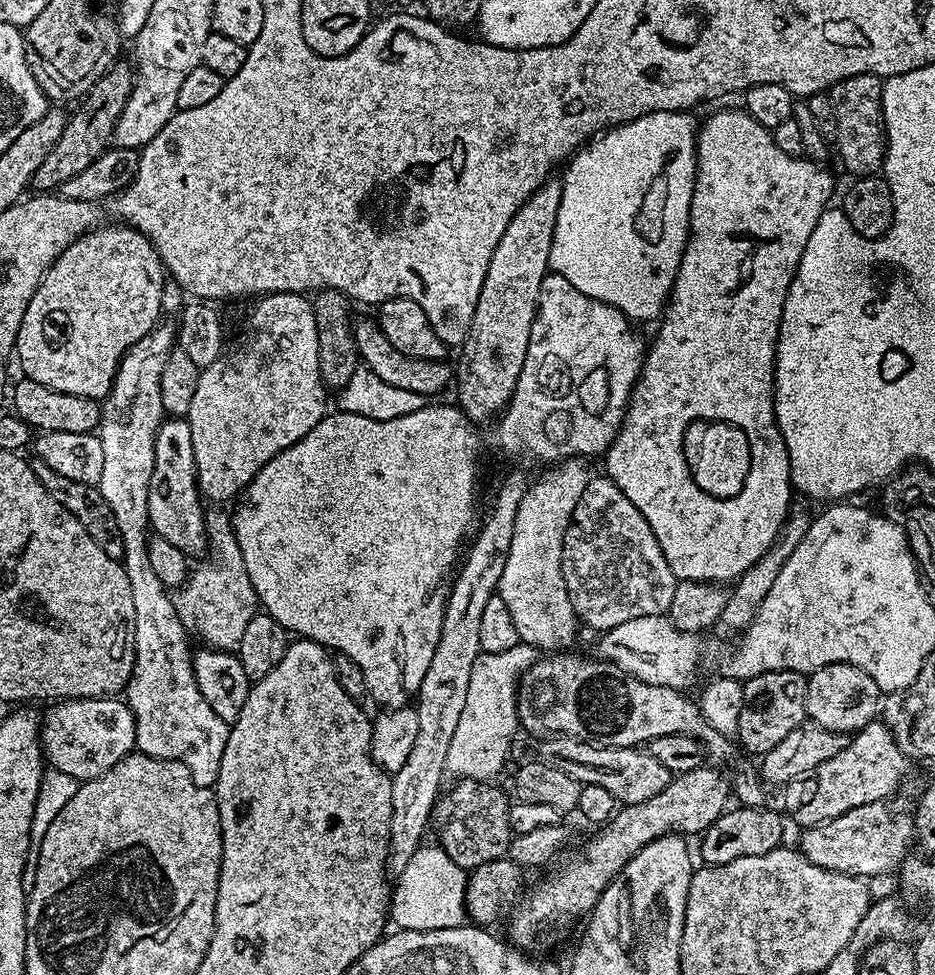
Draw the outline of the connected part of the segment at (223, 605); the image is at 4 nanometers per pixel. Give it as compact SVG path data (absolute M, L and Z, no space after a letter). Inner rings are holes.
M213 500L205 505L203 509L202 520L203 529L206 528L206 534L210 542L210 554L204 563L189 573L186 582L187 587L190 586L193 591L193 598L200 603L198 606L198 628L202 635L211 643L211 647L219 651L237 651L242 642L243 633L246 630L247 623L250 619L258 614L260 603L257 598L257 592L250 582L248 573L246 572L245 559L242 558L241 547L238 546L236 532L234 529L235 505L232 500Z

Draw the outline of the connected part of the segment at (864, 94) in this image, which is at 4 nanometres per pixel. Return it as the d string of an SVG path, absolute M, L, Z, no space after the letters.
M858 74L832 85L827 93L836 127L836 148L852 174L872 174L883 165L886 137L880 110L881 77Z

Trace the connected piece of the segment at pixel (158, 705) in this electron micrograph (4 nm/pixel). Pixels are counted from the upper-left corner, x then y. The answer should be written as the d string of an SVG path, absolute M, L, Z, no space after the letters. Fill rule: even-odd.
M144 558L128 568L128 577L136 611L136 632L130 637L136 660L132 663L126 703L136 719L136 748L155 760L182 762L196 784L215 789L230 726L214 714L202 694L194 662L188 658L184 626L168 597L171 596L169 589Z

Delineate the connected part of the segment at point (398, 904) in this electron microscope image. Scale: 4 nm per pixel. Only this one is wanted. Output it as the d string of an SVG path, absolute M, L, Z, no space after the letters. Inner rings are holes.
M417 847L400 876L395 877L394 883L396 889L393 887L390 892L390 920L396 923L397 929L428 932L465 923L466 872L459 868L447 851Z

